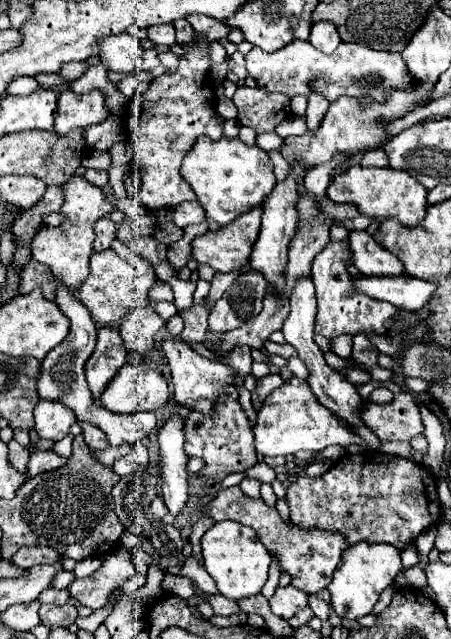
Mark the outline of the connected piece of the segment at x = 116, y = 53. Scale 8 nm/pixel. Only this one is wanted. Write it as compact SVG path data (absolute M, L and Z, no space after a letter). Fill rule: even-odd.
M130 33L106 37L104 41L100 41L100 47L102 47L100 57L110 71L132 73L142 65L144 47Z

